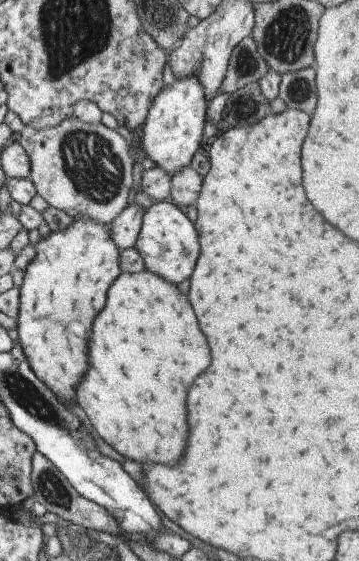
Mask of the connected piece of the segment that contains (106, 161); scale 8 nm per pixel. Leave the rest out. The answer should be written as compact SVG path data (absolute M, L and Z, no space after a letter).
M71 117L55 127L42 130L24 125L16 141L25 150L30 163L29 179L39 194L51 207L61 209L74 220L88 220L108 225L127 205L127 195L133 183L133 162L127 154L127 144L119 133L103 126L101 122L88 124Z

